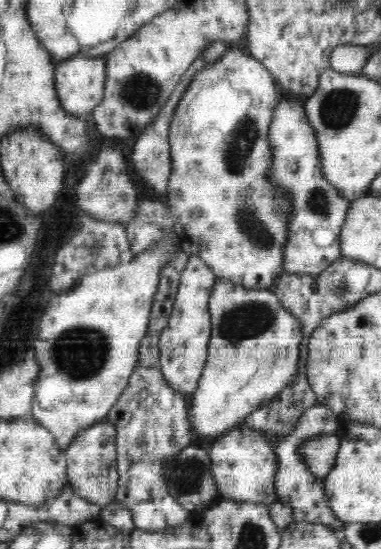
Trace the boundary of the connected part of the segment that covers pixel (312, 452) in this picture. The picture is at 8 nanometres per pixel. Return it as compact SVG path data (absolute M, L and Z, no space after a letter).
M335 433L325 434L301 444L299 455L305 461L307 469L317 479L324 480L337 460L340 443L341 440Z

